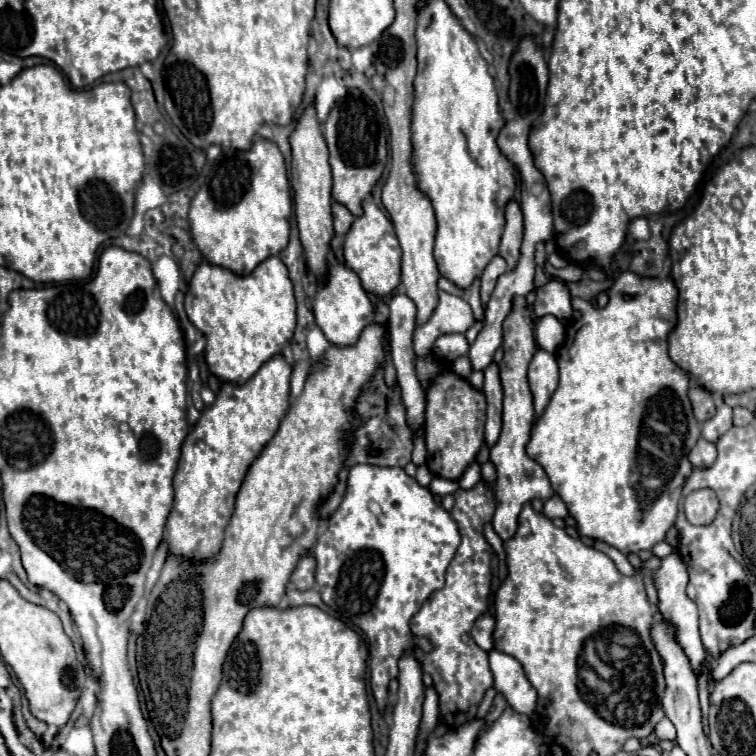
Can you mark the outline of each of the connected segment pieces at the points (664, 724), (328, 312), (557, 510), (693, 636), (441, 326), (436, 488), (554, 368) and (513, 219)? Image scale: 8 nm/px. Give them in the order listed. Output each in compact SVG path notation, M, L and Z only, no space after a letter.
M668 718L662 719L655 727L655 734L660 740L676 740L675 726Z
M344 264L330 266L330 278L326 278L324 284L318 284L314 294L314 318L316 324L322 328L324 336L334 346L352 346L358 342L362 330L372 324L372 318L376 314L374 304L370 302L366 290L360 284L360 278L354 270L350 270Z
M557 494L544 502L543 513L551 519L565 519L569 516L566 505Z
M670 554L666 558L662 558L662 566L656 570L656 588L658 588L658 596L660 596L660 604L658 604L658 610L664 614L664 618L668 622L672 622L676 628L678 628L678 634L676 634L676 640L680 642L680 646L684 648L686 656L690 658L690 664L694 668L694 672L700 670L700 666L704 664L704 658L706 658L706 650L704 650L704 644L700 640L700 634L698 634L698 608L696 604L688 598L686 594L686 586L688 586L688 572L686 572L686 566L684 562L680 560L678 554Z
M440 290L440 300L432 318L426 324L416 326L416 332L414 332L416 356L430 354L436 338L442 334L466 332L472 326L472 320L474 320L472 308L464 298L458 298Z
M434 476L432 482L430 482L430 490L434 494L440 494L440 496L446 496L446 494L454 494L458 490L458 482L456 480L446 480L446 478L440 478L440 476Z
M542 348L534 354L530 368L528 368L528 382L530 382L532 396L534 396L536 416L540 416L540 412L544 412L552 392L558 386L558 362L554 354Z
M510 200L506 206L506 228L500 242L500 256L506 260L510 270L514 270L520 260L522 236L524 236L524 220L520 206L514 200Z

